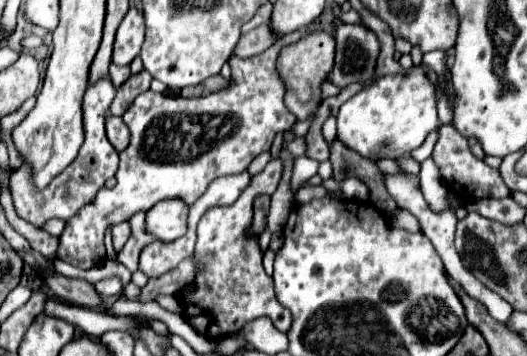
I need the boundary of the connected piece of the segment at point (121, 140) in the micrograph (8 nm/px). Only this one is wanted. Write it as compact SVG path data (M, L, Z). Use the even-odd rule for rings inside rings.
M118 116L106 118L106 136L118 152L124 150L124 146L128 146L128 126L124 126L122 118L118 118Z

